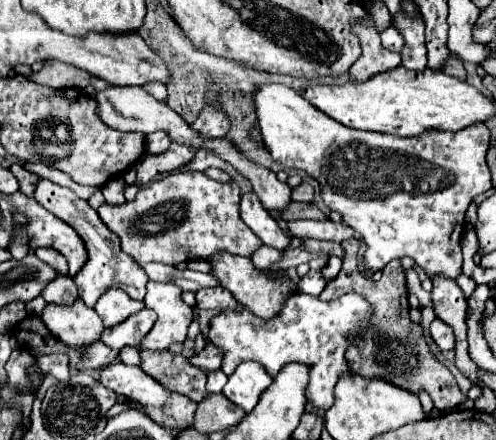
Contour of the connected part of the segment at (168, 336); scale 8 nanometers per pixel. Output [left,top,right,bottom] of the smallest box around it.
[141,283,193,351]

